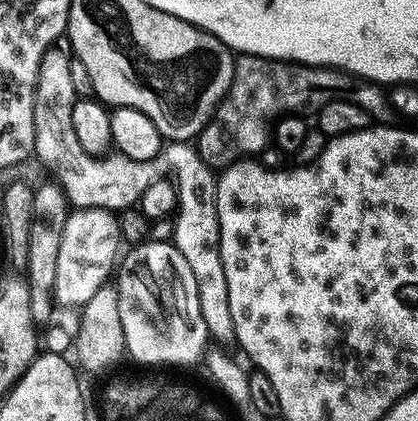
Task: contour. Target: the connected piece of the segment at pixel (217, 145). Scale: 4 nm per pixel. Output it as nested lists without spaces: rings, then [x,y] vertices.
[[[239,54],[234,61],[232,85],[226,90],[226,96],[216,114],[206,122],[206,128],[198,134],[196,150],[198,155],[212,169],[225,169],[231,163],[247,157],[257,156],[263,149],[271,146],[272,131],[277,121],[283,116],[305,116],[305,111],[316,113],[328,101],[350,99],[360,109],[370,114],[371,120],[382,121],[388,112],[388,95],[379,84],[369,81],[356,82],[355,76],[336,67],[313,67],[310,63],[292,63],[288,59],[266,59],[262,55]]]

